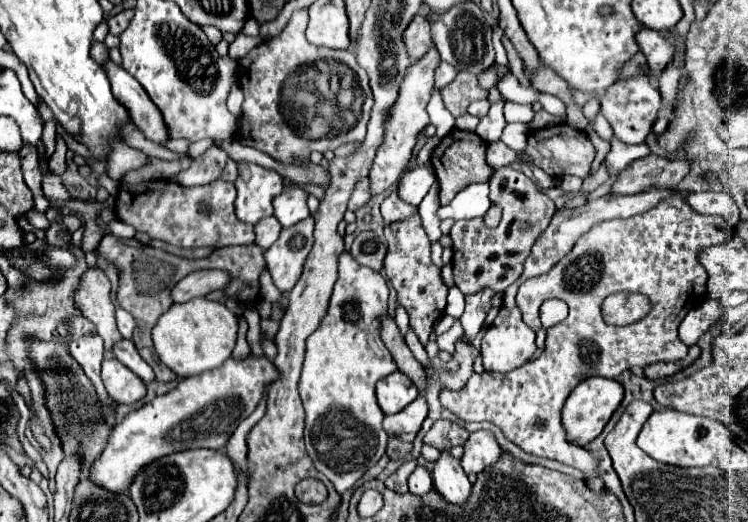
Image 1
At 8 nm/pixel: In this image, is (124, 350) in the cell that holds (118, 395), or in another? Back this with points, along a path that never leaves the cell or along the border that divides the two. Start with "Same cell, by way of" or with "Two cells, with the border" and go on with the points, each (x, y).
Two cells, with the border (114, 358), (117, 358), (125, 367), (128, 367), (128, 370), (133, 371), (143, 383), (149, 385)

